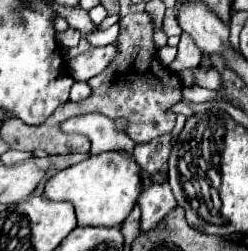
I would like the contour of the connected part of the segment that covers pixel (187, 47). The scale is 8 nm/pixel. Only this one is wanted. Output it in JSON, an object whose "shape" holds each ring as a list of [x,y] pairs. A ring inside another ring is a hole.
{"shape":[[[181,35],[181,41],[179,41],[179,53],[175,57],[175,61],[171,63],[168,68],[173,71],[183,71],[183,69],[189,69],[189,67],[197,67],[199,65],[199,59],[201,59],[201,51],[193,45],[193,39],[189,35]]]}

